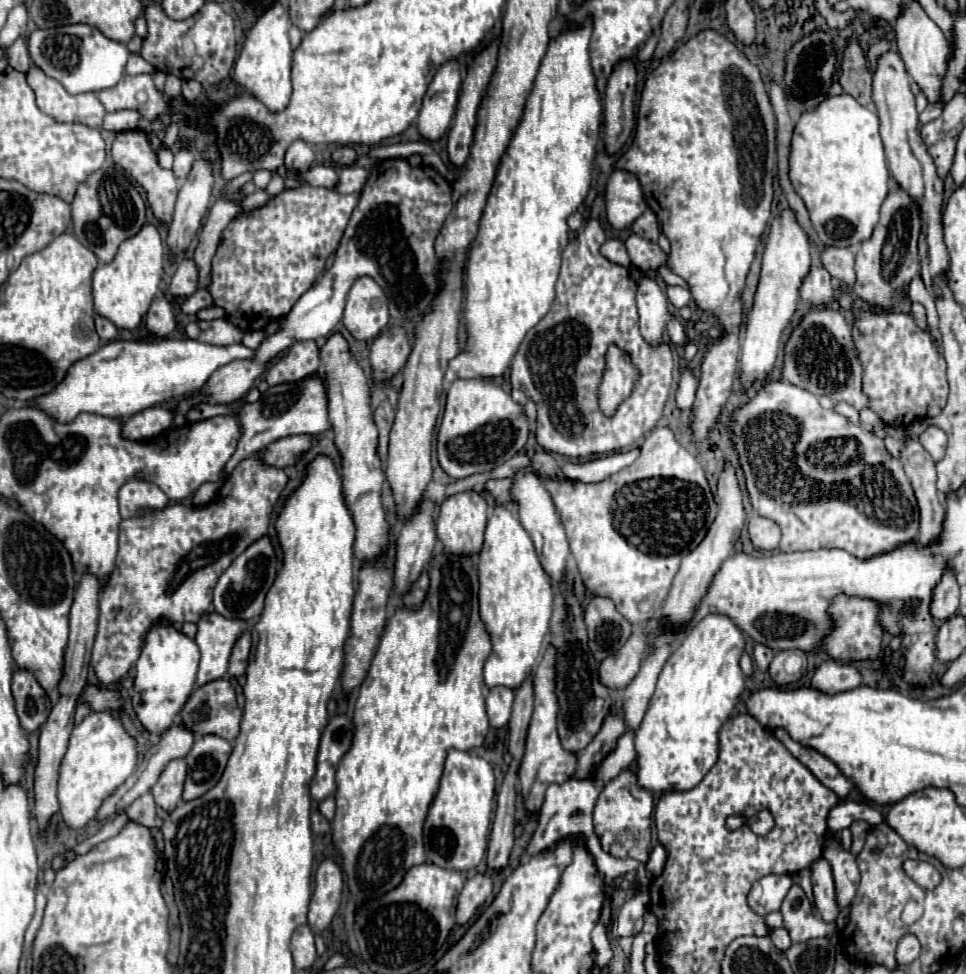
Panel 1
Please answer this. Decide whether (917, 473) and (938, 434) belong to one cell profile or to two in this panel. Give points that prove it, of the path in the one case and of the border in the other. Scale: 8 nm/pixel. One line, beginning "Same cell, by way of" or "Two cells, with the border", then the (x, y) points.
Two cells, with the border (917, 436), (922, 447), (930, 453), (931, 458), (936, 462)

